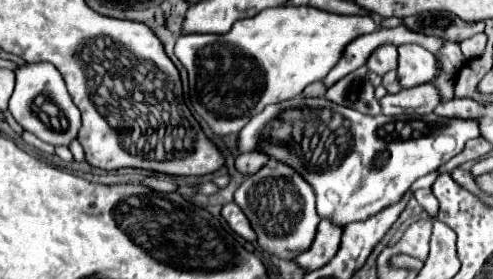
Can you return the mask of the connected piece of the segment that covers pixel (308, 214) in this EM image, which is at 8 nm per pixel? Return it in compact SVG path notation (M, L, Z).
M275 159L267 161L263 169L241 183L241 187L235 191L235 203L251 221L251 227L257 233L259 247L269 255L295 259L299 253L311 247L319 225L315 195L311 185L305 183L303 177L299 177L299 173L293 171L289 165L283 165Z

